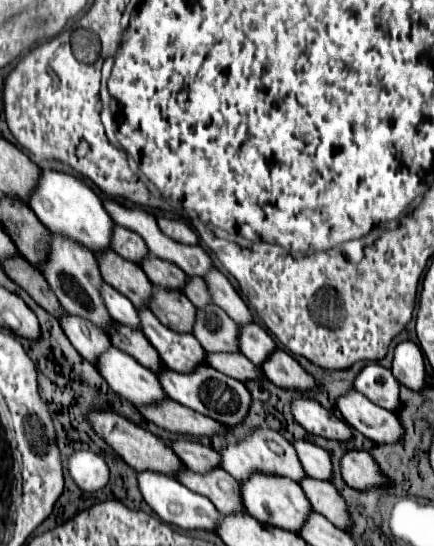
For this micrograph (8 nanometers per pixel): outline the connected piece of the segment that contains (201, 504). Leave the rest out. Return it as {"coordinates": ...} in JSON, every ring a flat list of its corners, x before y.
{"coordinates":[[143,470,143,472,135,472,135,476,137,476,137,484,139,484,139,490,141,490,145,502,153,508,153,512,161,520,165,520,167,524,181,526,185,530,215,530,217,508,211,504,209,498,185,488,183,484,175,482,175,478,171,478,167,474]]}

